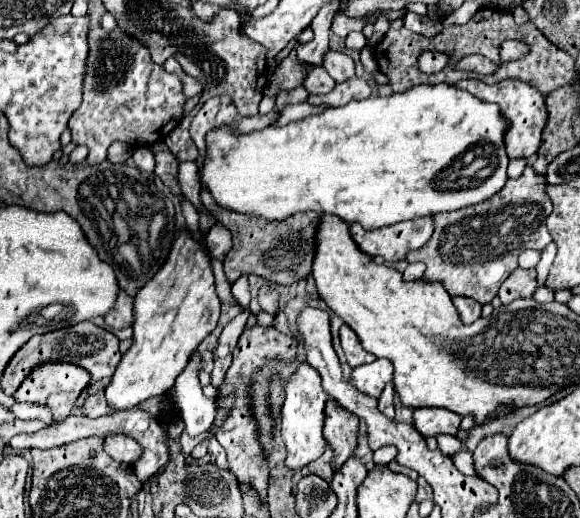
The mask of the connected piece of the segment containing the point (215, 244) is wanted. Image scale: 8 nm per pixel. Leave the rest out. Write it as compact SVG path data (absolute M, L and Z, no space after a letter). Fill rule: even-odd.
M214 224L214 226L210 228L208 236L206 236L206 246L210 248L210 254L212 254L216 260L224 262L226 254L228 254L230 248L232 248L232 236L230 236L230 232L228 232L224 226L216 226L216 224Z

